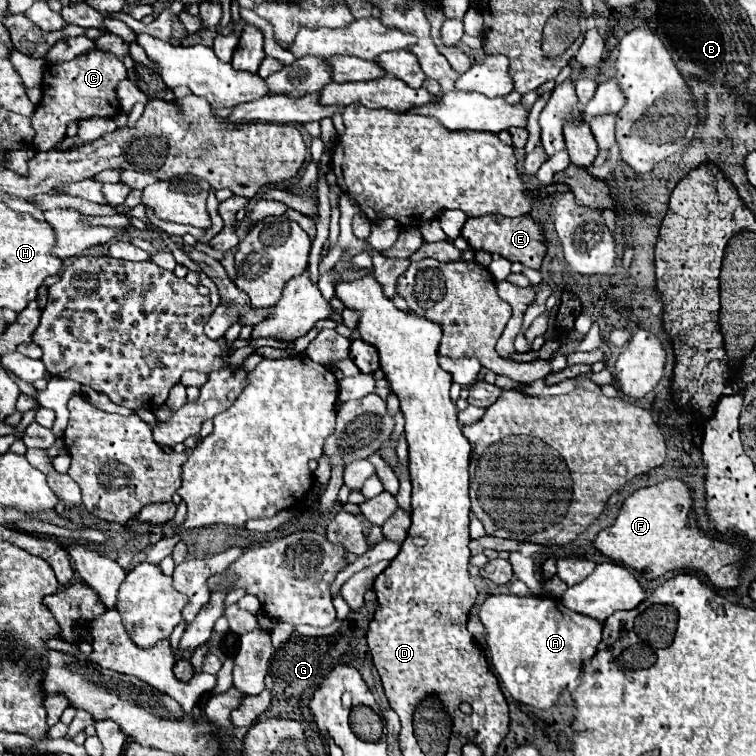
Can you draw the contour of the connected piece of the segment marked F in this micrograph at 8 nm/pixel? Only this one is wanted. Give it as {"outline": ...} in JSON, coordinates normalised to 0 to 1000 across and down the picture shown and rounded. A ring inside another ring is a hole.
{"outline":[[[878,635],[841,648],[825,661],[812,693],[794,701],[783,720],[810,743],[852,757],[857,765],[873,765],[892,754],[926,757],[950,780],[971,778],[976,772],[984,735],[981,725],[926,706],[915,677],[913,651],[902,635]]]}

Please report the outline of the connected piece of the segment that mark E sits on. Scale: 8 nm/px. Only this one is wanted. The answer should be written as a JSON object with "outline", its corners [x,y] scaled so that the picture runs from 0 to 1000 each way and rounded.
{"outline":[[[640,286],[640,288],[619,288],[614,302],[611,302],[611,310],[608,310],[622,331],[632,333],[632,331],[640,331],[640,333],[659,333],[664,341],[675,344],[675,347],[688,347],[698,354],[706,354],[712,357],[714,354],[714,347],[722,336],[722,325],[720,325],[720,312],[717,312],[717,302],[701,288],[701,286],[685,286],[685,288],[672,288],[672,286]]]}

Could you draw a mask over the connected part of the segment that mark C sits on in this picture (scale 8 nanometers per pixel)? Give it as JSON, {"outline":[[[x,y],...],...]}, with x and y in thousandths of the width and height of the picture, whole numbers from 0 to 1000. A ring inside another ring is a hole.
{"outline":[[[119,66],[106,71],[93,82],[66,85],[61,82],[56,119],[58,130],[42,153],[42,169],[48,172],[45,196],[69,198],[85,180],[93,161],[106,161],[116,156],[151,156],[159,148],[159,135],[153,127],[153,114],[169,103],[167,87],[148,69]]]}

